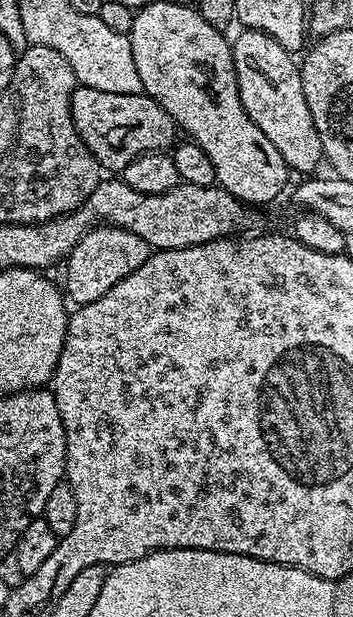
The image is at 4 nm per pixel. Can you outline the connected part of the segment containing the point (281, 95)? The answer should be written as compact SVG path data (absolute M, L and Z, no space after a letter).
M240 30L231 45L238 94L250 122L270 138L293 173L315 173L312 171L324 160L322 138L318 138L314 118L310 118L310 106L306 106L306 94L302 91L300 64L292 61L293 53L278 46L274 38L251 30Z

